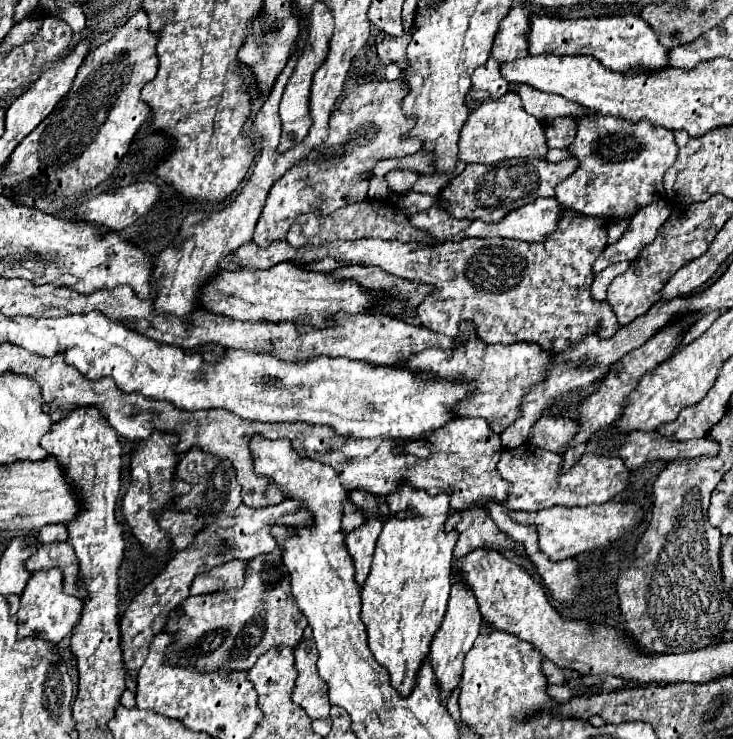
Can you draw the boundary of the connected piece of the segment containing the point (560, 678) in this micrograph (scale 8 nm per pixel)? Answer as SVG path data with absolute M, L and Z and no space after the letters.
M544 660L544 662L542 662L542 672L544 672L548 684L560 684L560 686L566 684L564 672L562 672L554 662L550 662L550 660Z

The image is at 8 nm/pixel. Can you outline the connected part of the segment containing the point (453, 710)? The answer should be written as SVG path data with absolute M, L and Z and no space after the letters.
M460 684L452 690L452 694L448 696L448 700L446 700L446 708L448 708L448 712L452 714L452 718L454 720L460 720L460 710L458 710L458 696L460 696Z

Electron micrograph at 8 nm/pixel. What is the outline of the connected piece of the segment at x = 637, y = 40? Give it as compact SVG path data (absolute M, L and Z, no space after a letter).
M612 16L612 18L530 18L528 52L532 56L540 54L584 54L594 56L602 66L616 72L630 72L634 68L660 70L668 66L668 50L658 42L656 32L640 16Z

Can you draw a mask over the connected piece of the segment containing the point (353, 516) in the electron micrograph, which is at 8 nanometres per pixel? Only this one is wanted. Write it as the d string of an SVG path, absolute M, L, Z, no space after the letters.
M346 500L344 502L344 532L350 532L352 528L356 528L356 524L360 524L360 514L356 512L356 508L352 508L352 502Z

